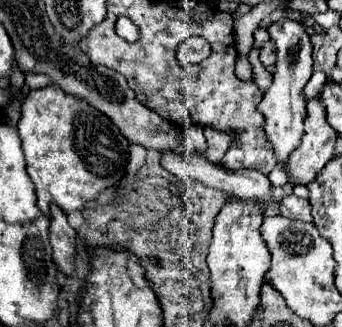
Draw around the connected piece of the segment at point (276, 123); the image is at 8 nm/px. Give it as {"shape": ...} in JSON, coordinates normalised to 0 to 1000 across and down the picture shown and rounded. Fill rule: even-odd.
{"shape":[[[830,58],[830,76],[789,76],[784,83],[789,119],[807,131],[807,211],[795,223],[795,260],[778,272],[754,333],[772,352],[772,401],[778,425],[825,511],[836,511],[842,480],[860,456],[871,456],[877,425],[889,413],[889,364],[895,364],[895,303],[889,266],[912,235],[912,138],[895,83],[871,64]]]}

